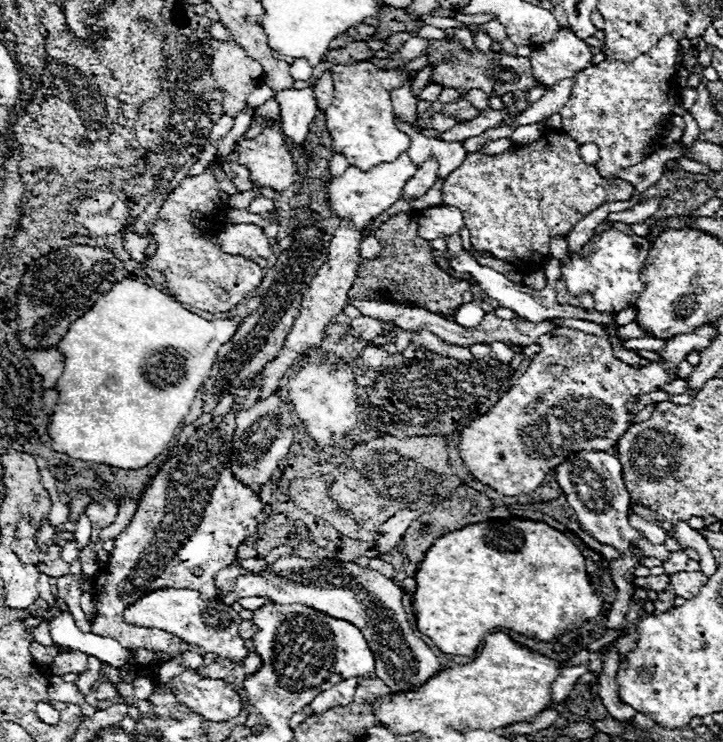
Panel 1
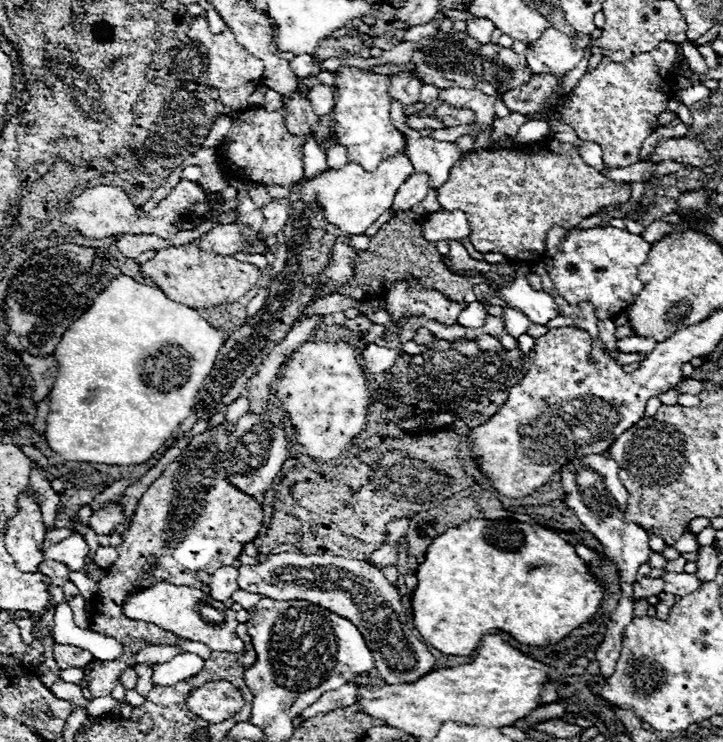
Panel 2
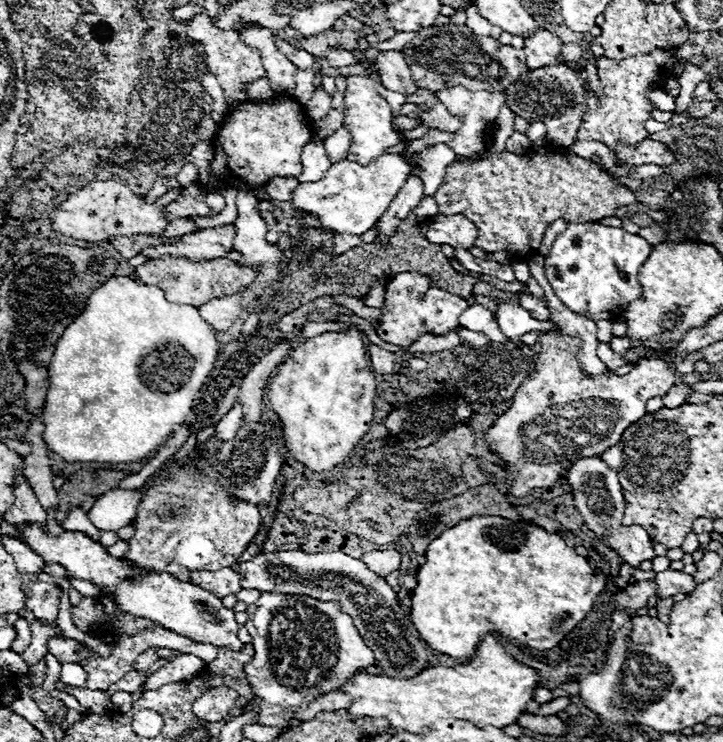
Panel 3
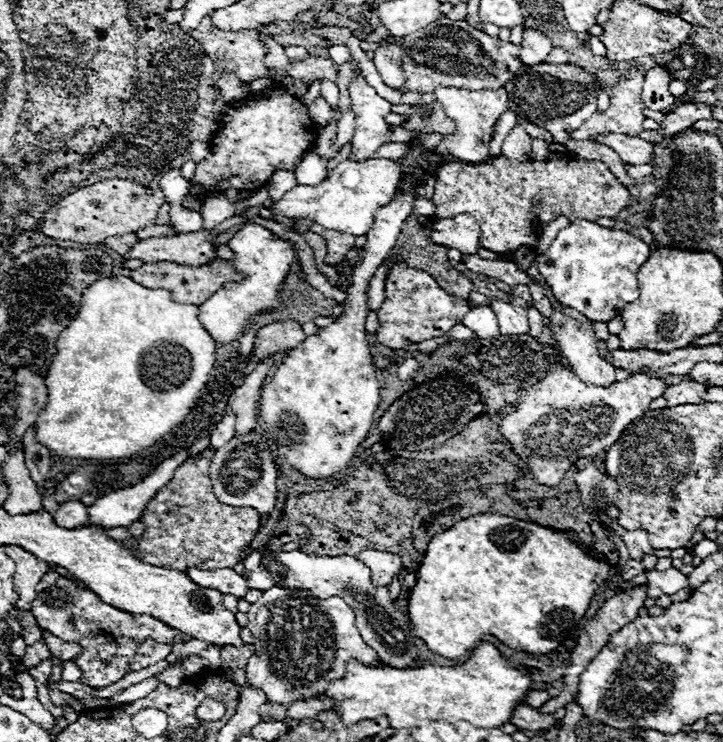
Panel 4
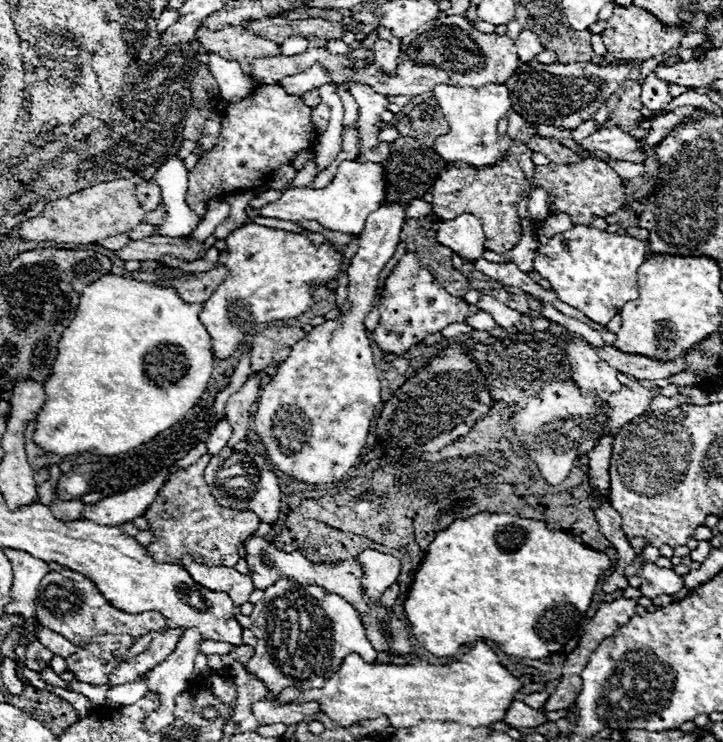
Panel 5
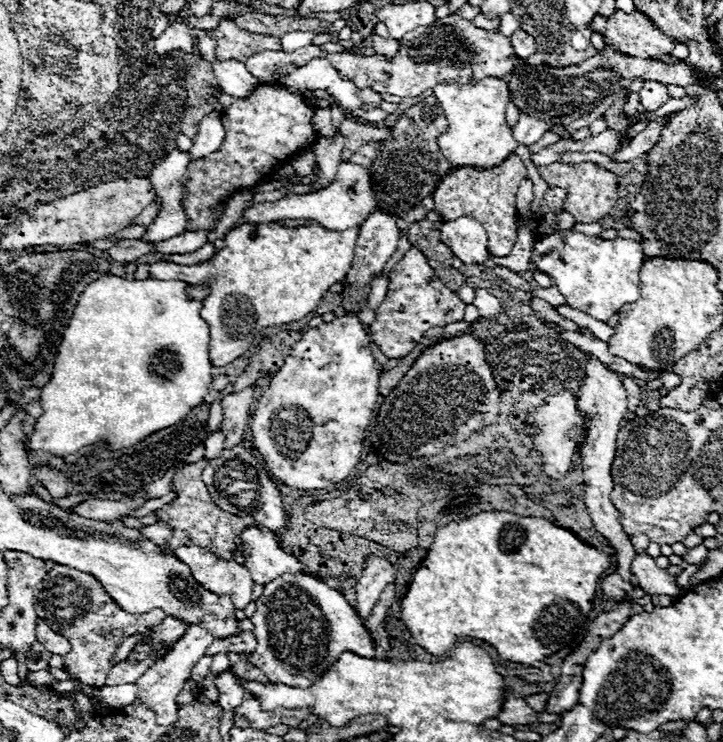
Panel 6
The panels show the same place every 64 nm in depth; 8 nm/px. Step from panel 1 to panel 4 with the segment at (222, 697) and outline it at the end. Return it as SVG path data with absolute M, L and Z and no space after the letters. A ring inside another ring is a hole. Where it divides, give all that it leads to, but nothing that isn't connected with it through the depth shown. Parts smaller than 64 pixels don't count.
M206 698L200 702L200 706L196 708L196 714L200 720L208 720L208 722L214 722L214 720L220 720L226 712L226 706L220 702L220 700L214 700L214 698Z

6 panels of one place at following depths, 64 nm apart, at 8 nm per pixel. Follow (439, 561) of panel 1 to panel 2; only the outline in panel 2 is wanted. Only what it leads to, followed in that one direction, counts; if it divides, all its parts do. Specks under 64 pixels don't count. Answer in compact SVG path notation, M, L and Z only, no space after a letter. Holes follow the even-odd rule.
M504 518L504 520L470 520L470 522L464 522L462 526L456 526L454 530L446 530L446 534L438 536L428 546L426 560L418 566L416 578L418 578L418 586L416 586L414 596L412 596L414 626L418 628L418 632L422 634L422 638L426 642L430 642L436 650L440 650L442 654L448 654L448 656L470 656L478 648L482 636L488 634L492 628L494 630L504 630L504 632L512 634L518 642L526 642L526 644L534 644L534 646L546 646L550 642L558 642L560 638L568 636L574 628L578 628L580 624L590 620L598 612L600 602L604 598L602 586L596 584L592 574L588 572L586 562L576 554L572 544L562 540L550 528L544 528L544 526L538 526L538 524L534 526L534 524L526 524L526 522L516 522L516 520L508 520L508 518Z

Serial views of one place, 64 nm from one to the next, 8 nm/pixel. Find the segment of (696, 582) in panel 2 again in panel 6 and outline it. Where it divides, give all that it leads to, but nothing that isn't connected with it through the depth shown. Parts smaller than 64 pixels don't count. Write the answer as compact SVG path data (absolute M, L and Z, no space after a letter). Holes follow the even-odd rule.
M644 552L638 554L632 562L632 574L638 576L640 580L640 588L648 594L648 596L678 596L680 586L676 584L676 576L672 576L668 570L662 570L654 564L654 560Z

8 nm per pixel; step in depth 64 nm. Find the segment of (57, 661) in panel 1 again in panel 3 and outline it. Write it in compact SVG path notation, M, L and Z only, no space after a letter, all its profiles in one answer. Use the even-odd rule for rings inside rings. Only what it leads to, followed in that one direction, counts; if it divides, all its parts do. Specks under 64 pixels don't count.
M58 636L48 640L48 652L54 654L60 664L66 664L66 662L80 664L82 660L86 660L90 656L90 650L84 648L82 644L72 642L72 640L62 640Z

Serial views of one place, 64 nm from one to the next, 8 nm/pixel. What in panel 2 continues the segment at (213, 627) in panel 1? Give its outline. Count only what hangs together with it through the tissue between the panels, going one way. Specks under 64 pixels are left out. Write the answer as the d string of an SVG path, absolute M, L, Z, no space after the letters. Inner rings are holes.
M158 582L138 594L132 594L124 602L124 616L130 620L142 620L156 624L158 628L172 632L190 642L202 642L212 652L234 652L244 654L244 642L236 636L236 612L226 608L222 602L206 596L202 590L190 586L174 586L168 582Z

